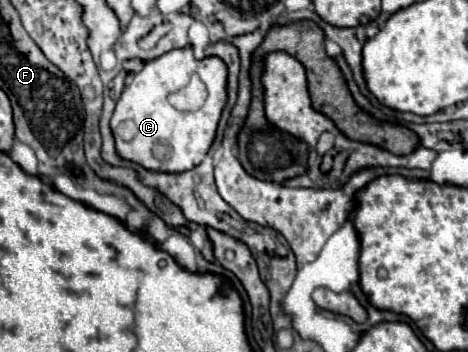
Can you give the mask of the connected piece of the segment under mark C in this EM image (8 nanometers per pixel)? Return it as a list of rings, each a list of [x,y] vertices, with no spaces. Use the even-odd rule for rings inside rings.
[[[191,47],[173,49],[149,63],[133,75],[133,81],[123,89],[115,113],[111,117],[111,131],[115,137],[115,149],[119,157],[133,161],[149,171],[157,173],[183,173],[193,169],[207,155],[217,123],[221,119],[223,105],[227,101],[227,67],[217,57],[205,57],[197,61]],[[197,73],[205,81],[209,97],[199,111],[183,113],[169,105],[167,97],[185,87],[189,77]]]

